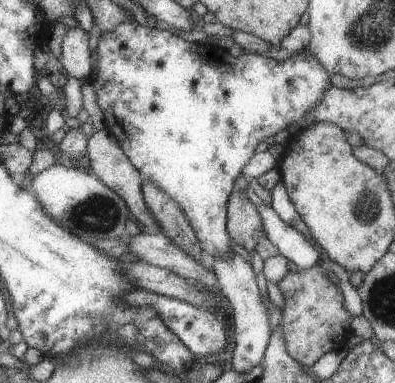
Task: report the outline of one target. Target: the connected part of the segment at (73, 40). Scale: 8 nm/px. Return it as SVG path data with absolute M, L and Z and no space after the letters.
M82 27L69 28L62 42L61 62L68 76L86 80L92 76L90 36Z

